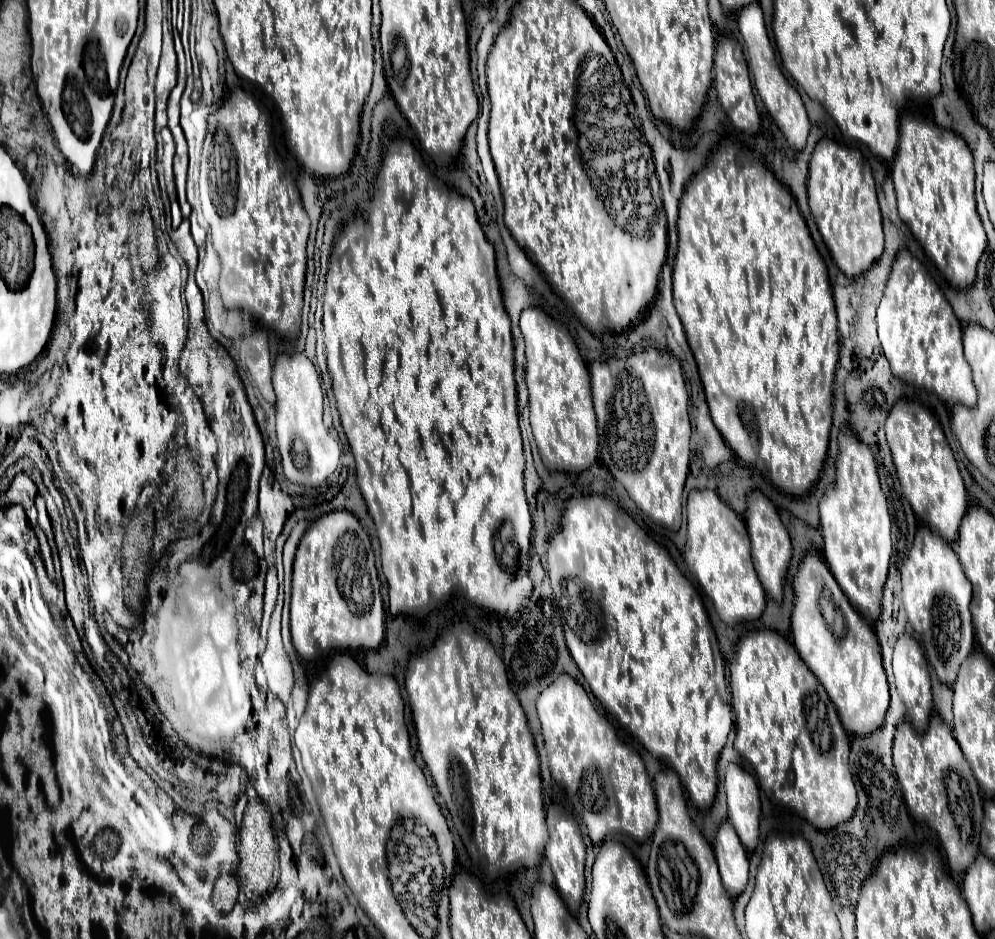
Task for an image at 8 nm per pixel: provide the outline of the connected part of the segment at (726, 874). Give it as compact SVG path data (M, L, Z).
M725 821L715 839L715 859L719 863L719 873L725 891L735 899L747 885L749 879L749 861L745 847L739 843L735 829Z

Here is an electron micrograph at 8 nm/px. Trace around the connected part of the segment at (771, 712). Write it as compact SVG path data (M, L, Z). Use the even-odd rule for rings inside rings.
M761 629L751 631L741 637L741 655L739 643L735 659L729 665L729 687L731 687L731 707L735 713L735 751L753 765L759 787L771 802L782 802L787 810L809 821L817 829L833 829L851 819L857 807L857 789L853 775L849 771L849 737L837 717L829 695L823 685L815 679L809 667L801 661L795 647L777 631ZM815 695L813 703L807 707L807 699ZM807 709L815 709L815 723L807 727Z

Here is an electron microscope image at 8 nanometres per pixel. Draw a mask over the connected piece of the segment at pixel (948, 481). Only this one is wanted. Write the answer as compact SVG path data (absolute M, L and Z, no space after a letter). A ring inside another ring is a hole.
M897 401L885 421L885 433L903 495L911 503L913 513L935 529L943 541L953 543L967 511L967 491L937 417L919 403Z

